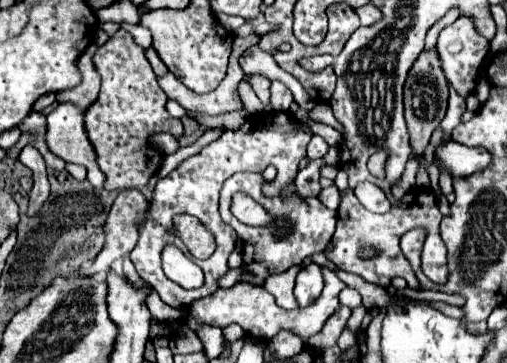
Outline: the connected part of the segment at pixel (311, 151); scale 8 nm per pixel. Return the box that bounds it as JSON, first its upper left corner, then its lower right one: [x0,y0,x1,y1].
[308,134,328,160]

